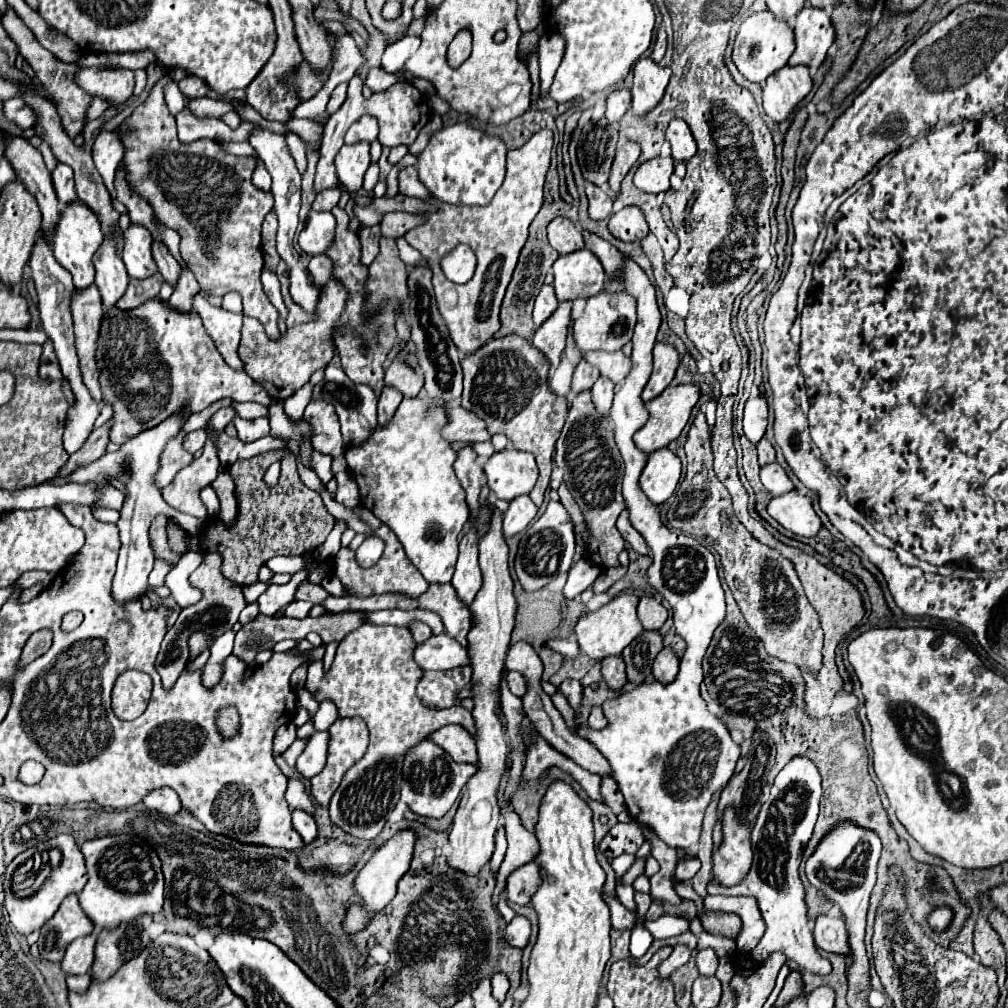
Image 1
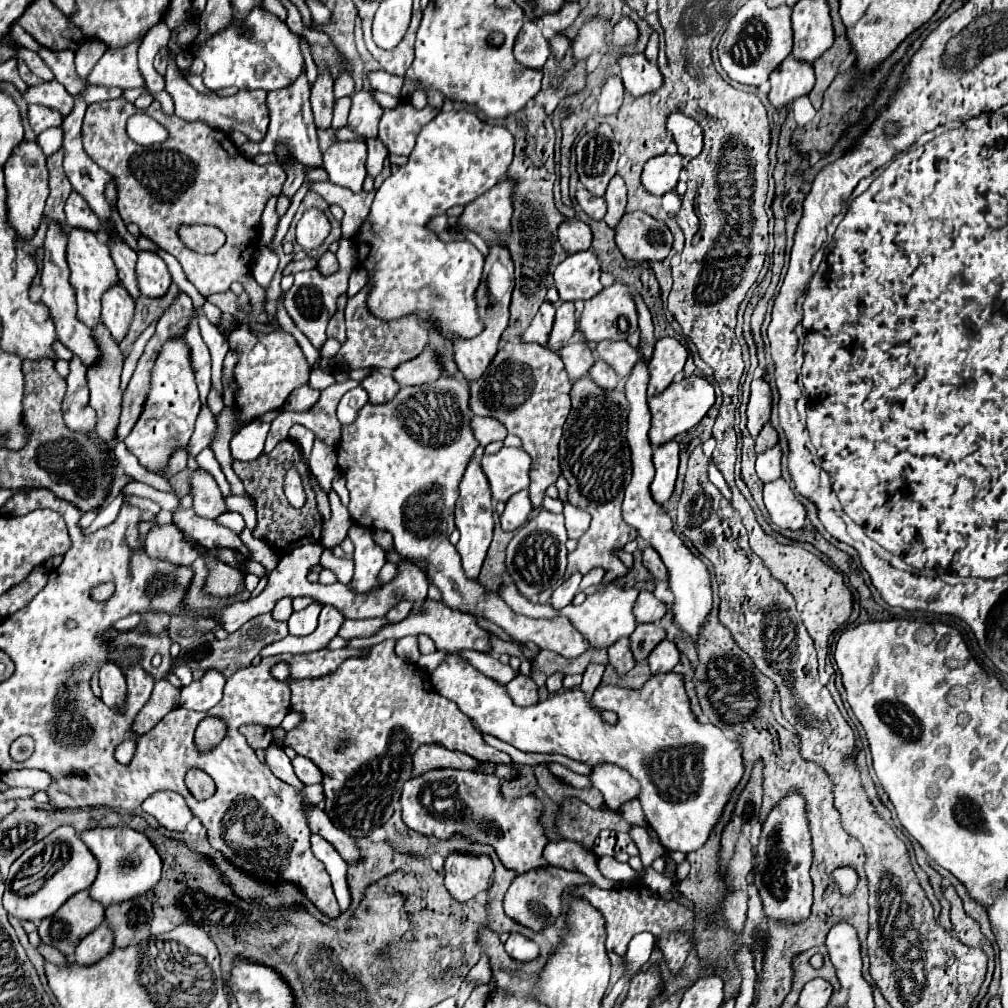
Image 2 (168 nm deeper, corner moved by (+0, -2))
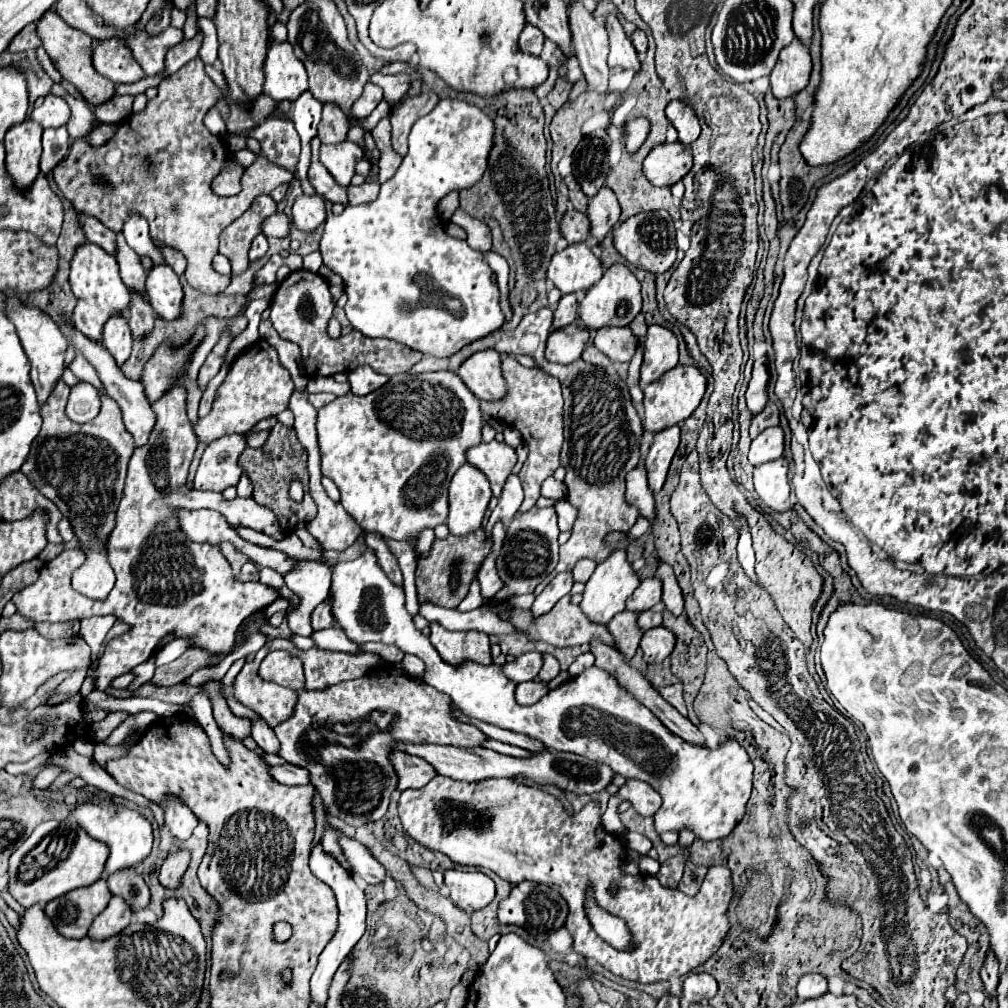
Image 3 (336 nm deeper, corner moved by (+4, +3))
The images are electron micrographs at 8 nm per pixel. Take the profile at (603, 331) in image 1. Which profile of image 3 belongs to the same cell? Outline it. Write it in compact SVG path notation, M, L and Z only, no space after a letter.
M623 263L611 265L603 273L603 277L587 291L585 299L579 303L579 317L587 329L601 329L605 325L625 327L639 313L641 313L641 283Z

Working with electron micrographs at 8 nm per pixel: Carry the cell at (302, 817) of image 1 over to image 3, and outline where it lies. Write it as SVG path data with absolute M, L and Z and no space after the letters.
M319 845L311 853L309 867L315 873L315 877L325 881L333 889L333 893L337 897L337 907L339 907L339 927L337 927L337 933L333 935L329 945L319 955L319 965L315 969L315 973L313 973L313 977L311 977L311 997L313 997L313 1003L321 1003L323 1005L327 1001L327 989L331 985L331 977L335 975L335 969L341 965L341 961L347 957L347 953L357 945L357 941L365 933L367 901L365 901L365 893L361 891L361 887L351 877L347 877L347 873L343 873L343 869L339 869L339 865L335 865L335 861L331 861L331 857L327 857L319 849Z

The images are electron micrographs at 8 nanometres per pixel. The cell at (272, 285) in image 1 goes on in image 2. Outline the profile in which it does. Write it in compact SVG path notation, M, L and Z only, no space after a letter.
M259 246L255 254L255 262L251 266L251 272L261 288L267 288L273 280L273 274L277 272L277 254L265 246Z

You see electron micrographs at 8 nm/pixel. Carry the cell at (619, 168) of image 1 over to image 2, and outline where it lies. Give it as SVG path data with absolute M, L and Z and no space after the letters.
M619 174L611 178L605 192L605 200L607 200L607 214L603 220L613 228L619 222L619 218L625 214L625 202L627 202L627 188Z

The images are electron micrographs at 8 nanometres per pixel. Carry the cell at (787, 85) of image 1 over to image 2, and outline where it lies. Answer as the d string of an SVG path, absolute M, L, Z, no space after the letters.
M787 58L783 64L779 64L771 72L769 82L771 82L769 102L775 108L783 108L783 106L791 104L795 98L811 92L813 84L815 84L813 66L799 62L795 58Z

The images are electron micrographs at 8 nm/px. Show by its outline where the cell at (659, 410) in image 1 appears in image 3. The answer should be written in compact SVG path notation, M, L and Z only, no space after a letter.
M675 365L671 371L661 375L659 381L649 383L643 389L643 393L645 393L645 401L643 401L645 421L643 421L643 427L651 433L657 433L657 431L663 431L663 429L675 425L675 423L685 421L697 409L697 405L701 403L705 387L707 387L707 379L705 379L705 375L701 373L699 367L695 367L695 365L691 365L691 367Z

